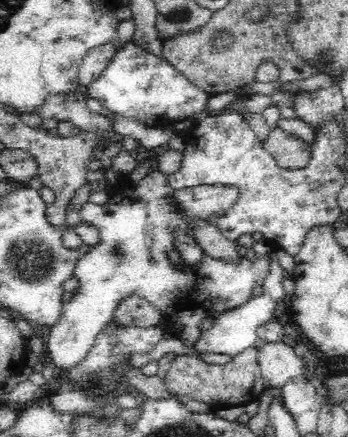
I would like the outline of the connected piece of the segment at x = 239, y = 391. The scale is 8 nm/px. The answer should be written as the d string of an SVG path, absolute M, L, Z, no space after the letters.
M254 349L236 354L228 364L207 364L196 354L176 354L164 382L172 393L213 405L214 409L238 405L253 408L267 389L258 365L258 352Z

